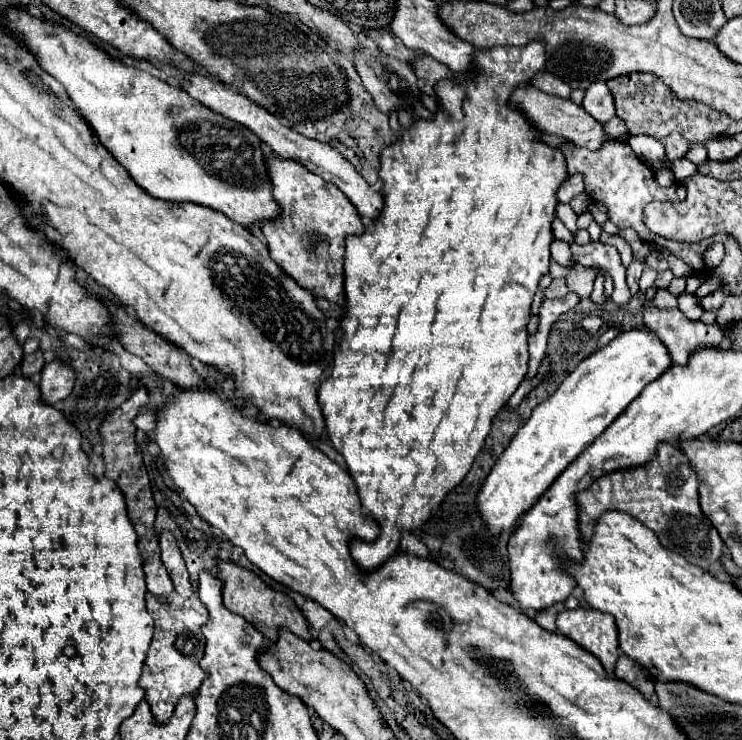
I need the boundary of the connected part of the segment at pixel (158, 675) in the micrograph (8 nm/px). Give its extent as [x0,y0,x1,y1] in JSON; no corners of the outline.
[138,531,208,723]

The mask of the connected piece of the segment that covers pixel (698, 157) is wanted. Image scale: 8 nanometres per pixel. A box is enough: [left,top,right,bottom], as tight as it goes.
[686,145,708,165]

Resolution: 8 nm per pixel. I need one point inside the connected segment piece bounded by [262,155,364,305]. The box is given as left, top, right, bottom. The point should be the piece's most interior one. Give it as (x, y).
(307, 241)

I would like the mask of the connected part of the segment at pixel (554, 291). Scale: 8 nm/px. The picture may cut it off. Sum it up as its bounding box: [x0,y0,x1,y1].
[544,279,568,299]

